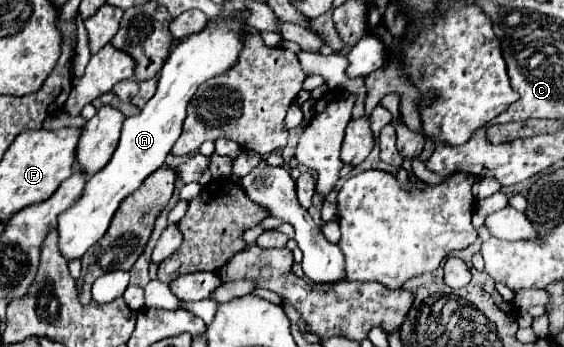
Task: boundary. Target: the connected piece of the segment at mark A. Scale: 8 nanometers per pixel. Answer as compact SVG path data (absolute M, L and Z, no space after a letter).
M215 19L215 21L209 21L203 33L185 37L171 51L171 55L167 57L161 69L159 87L153 99L147 101L147 105L137 117L125 119L121 141L111 161L99 173L89 177L81 197L57 219L59 249L67 261L81 259L85 251L105 235L119 203L129 193L139 189L145 177L149 177L153 171L163 167L167 153L171 151L173 143L181 135L181 125L185 119L189 99L195 95L201 83L205 83L207 79L219 73L225 73L237 63L237 57L241 53L241 37L243 37L241 19Z

